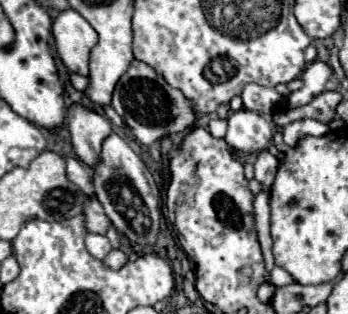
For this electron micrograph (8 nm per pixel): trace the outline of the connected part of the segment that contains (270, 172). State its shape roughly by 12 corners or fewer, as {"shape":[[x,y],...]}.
{"shape":[[262,150],[254,162],[254,178],[264,192],[276,178],[280,160]]}

